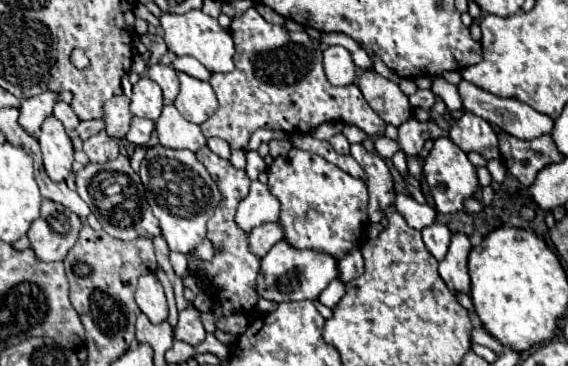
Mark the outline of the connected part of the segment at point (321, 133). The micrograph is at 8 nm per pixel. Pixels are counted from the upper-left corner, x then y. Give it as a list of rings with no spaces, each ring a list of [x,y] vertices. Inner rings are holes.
[[[326,122],[324,126],[319,126],[318,128],[312,131],[312,136],[320,140],[329,140],[330,137],[338,134],[340,130],[344,128],[344,124],[342,122]]]

